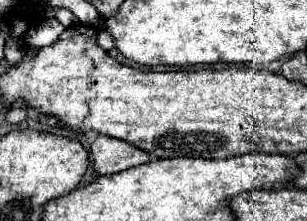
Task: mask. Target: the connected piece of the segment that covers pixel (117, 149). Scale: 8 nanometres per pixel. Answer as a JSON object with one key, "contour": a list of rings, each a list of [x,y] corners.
{"contour":[[[100,134],[92,142],[92,158],[98,174],[116,174],[132,166],[150,162],[150,154],[112,136]]]}

